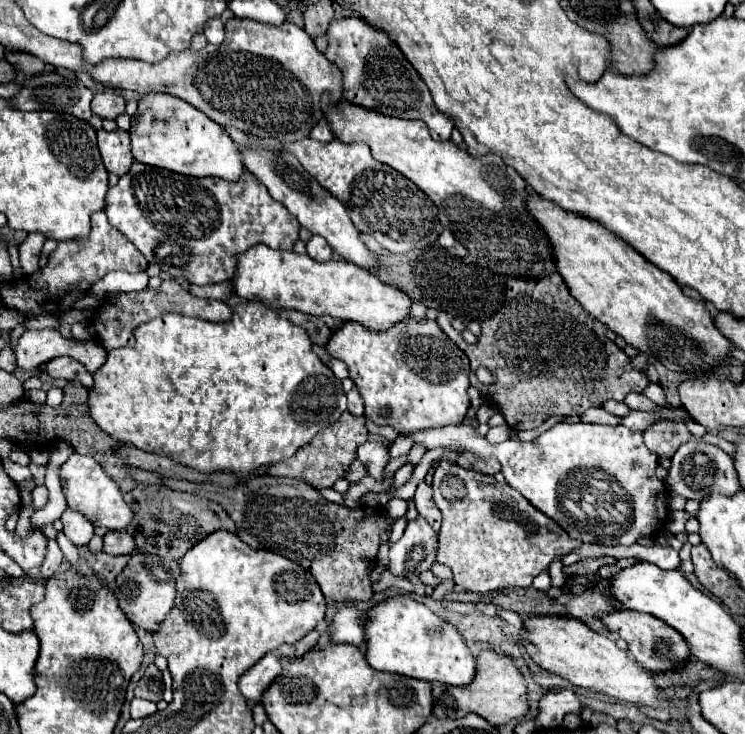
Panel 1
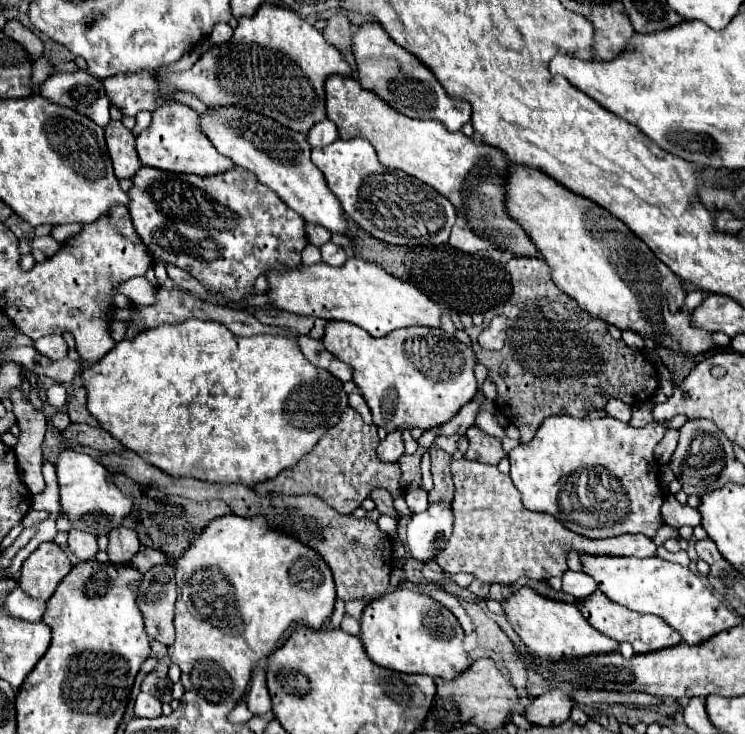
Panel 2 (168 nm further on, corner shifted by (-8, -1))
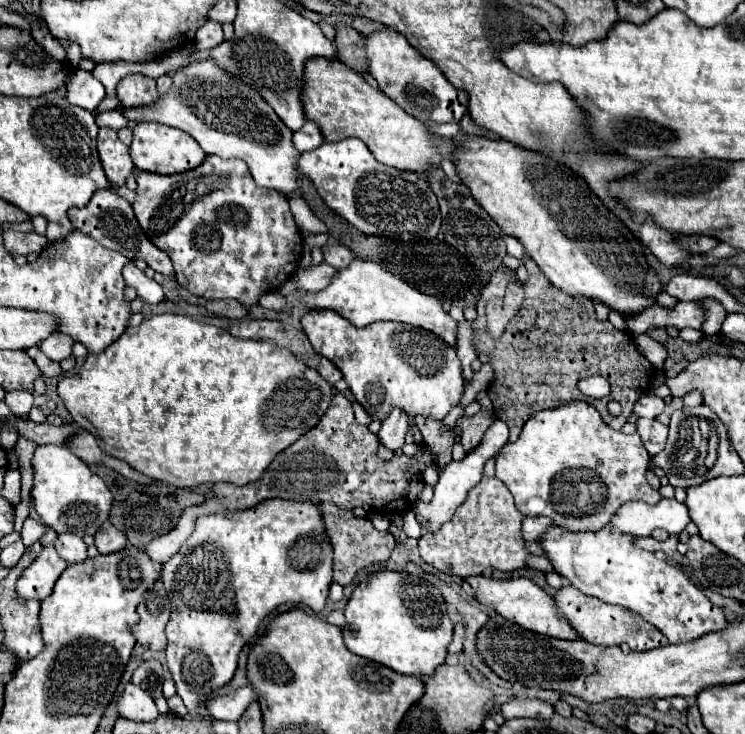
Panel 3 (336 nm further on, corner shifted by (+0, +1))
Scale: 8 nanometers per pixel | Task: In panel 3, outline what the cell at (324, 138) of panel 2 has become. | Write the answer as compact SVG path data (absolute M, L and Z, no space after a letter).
M306 122L298 132L294 132L292 142L298 148L298 152L302 154L302 152L310 152L310 150L318 148L324 142L324 136L314 122Z

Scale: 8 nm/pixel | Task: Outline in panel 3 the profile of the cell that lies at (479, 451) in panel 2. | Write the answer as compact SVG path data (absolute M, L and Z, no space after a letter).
M480 410L476 412L474 416L460 416L456 420L456 428L460 430L460 444L464 446L466 452L474 450L480 442L482 442L482 436L484 432L488 430L488 426L492 424L492 420L496 418L492 412L486 412L486 410Z

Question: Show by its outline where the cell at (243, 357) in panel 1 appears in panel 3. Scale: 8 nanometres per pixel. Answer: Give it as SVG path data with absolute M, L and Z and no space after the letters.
M156 314L146 318L140 326L128 326L126 332L116 342L112 342L104 352L88 354L86 362L74 376L66 376L58 382L58 396L64 402L66 410L70 412L72 420L78 422L78 426L88 430L92 436L96 436L100 448L106 454L128 462L134 470L154 480L174 484L180 488L192 488L192 486L214 484L214 482L230 482L236 486L256 482L278 452L288 448L292 442L296 442L302 434L306 434L310 428L314 428L320 422L326 408L330 406L332 386L326 380L322 380L322 376L318 376L316 370L296 360L286 348L276 348L270 340L262 340L262 342L240 340L218 326L196 322L190 316Z

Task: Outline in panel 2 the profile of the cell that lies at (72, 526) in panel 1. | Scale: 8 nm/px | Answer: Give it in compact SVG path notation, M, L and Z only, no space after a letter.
M70 530L68 532L68 548L78 560L92 560L98 552L98 542L96 536L84 530Z

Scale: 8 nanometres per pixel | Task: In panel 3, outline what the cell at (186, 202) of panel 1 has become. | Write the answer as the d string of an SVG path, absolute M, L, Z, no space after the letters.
M212 154L206 156L200 166L184 174L160 176L140 172L136 182L136 202L132 204L134 214L144 234L172 258L176 280L190 294L210 300L234 298L250 310L258 304L258 298L264 292L276 292L288 278L294 276L304 244L288 200L286 196L278 196L278 192L270 192L270 188L258 188L242 160L224 160Z

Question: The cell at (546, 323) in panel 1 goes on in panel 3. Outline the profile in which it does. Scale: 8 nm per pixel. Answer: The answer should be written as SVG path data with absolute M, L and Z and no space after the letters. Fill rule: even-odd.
M528 258L524 266L530 276L528 282L522 284L526 300L518 314L508 322L504 334L500 338L488 336L484 308L490 298L496 298L494 294L504 296L504 286L508 286L508 282L518 282L514 270L494 272L478 302L478 318L472 322L476 330L476 348L478 352L486 352L490 356L490 364L496 372L492 384L488 386L496 418L508 424L510 440L516 442L530 416L540 410L558 408L574 398L582 398L578 380L604 376L610 382L610 394L604 398L590 398L590 404L596 406L602 420L610 428L620 430L634 412L638 396L650 390L654 366L638 352L634 338L628 332L616 330L610 322L600 322L596 318L594 304L590 300L584 296L566 296L562 290L554 288L532 258ZM610 400L618 400L624 408L618 418L612 418L606 410Z

